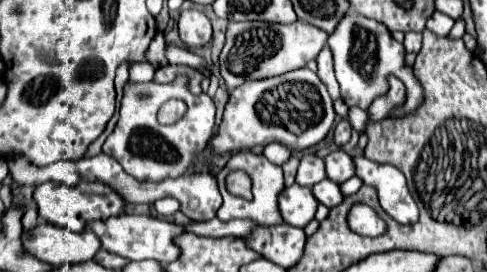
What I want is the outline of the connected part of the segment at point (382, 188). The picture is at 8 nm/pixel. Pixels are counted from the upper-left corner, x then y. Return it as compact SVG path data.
M364 155L354 157L354 173L362 179L364 185L370 185L378 191L382 209L396 219L398 223L416 223L418 205L412 199L404 173L394 165L378 165L366 159Z

